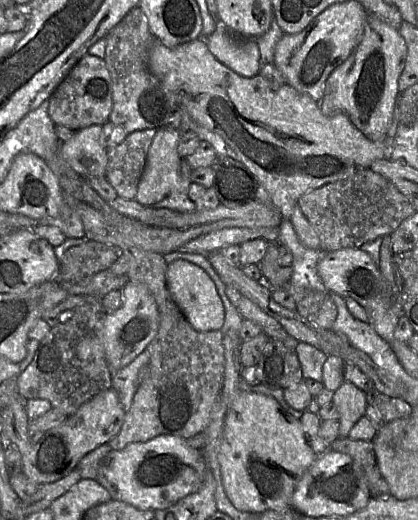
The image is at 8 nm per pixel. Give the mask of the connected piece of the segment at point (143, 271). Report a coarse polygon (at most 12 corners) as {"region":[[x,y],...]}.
{"region":[[120,251],[159,311],[121,450],[204,432],[223,385],[221,330],[198,331],[167,288],[163,255]]}

